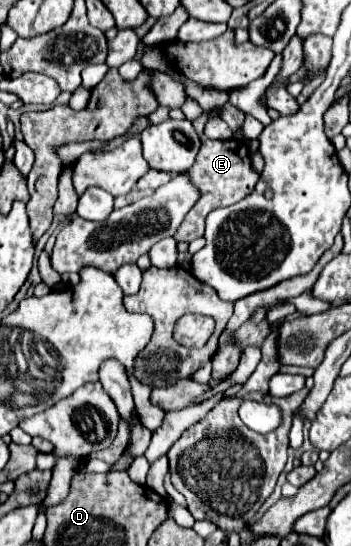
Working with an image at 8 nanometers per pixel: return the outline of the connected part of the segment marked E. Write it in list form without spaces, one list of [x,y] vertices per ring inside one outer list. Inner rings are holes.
[[[203,140],[197,160],[191,166],[191,170],[187,170],[187,172],[193,178],[193,184],[199,188],[201,198],[197,200],[193,210],[189,210],[189,214],[177,228],[175,240],[179,240],[179,242],[191,242],[191,240],[203,236],[207,214],[219,206],[227,206],[227,204],[235,204],[235,202],[243,200],[247,194],[251,194],[251,190],[259,178],[259,174],[251,166],[247,144],[241,144],[237,140]]]

